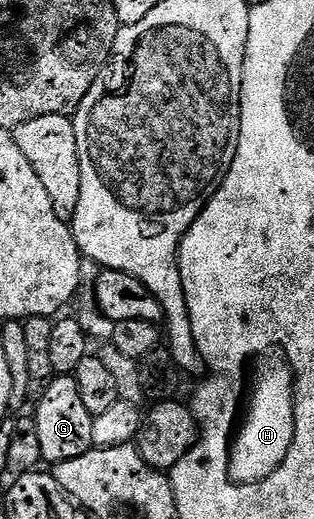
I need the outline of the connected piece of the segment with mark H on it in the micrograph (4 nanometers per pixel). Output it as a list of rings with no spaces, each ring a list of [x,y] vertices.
[[[284,359],[260,361],[261,369],[257,377],[252,377],[251,391],[247,396],[247,407],[243,412],[243,419],[236,429],[233,438],[233,451],[229,453],[229,477],[237,484],[258,484],[269,476],[275,476],[279,466],[287,458],[293,445],[295,434],[295,414],[293,413],[293,370]]]

